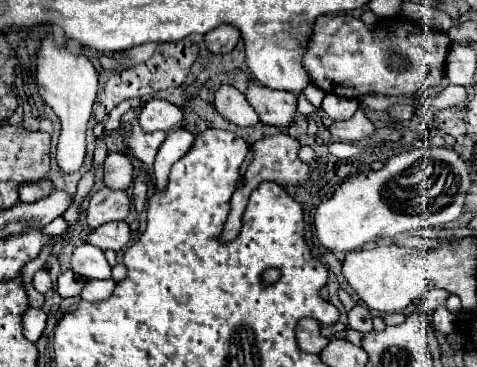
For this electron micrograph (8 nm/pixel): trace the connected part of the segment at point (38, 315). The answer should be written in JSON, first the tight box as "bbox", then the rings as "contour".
{"bbox":[22,307,46,343],"contour":[[[30,307],[26,313],[24,313],[24,319],[22,319],[22,327],[24,327],[24,337],[32,343],[36,343],[46,327],[46,313],[42,309],[34,309]]]}

